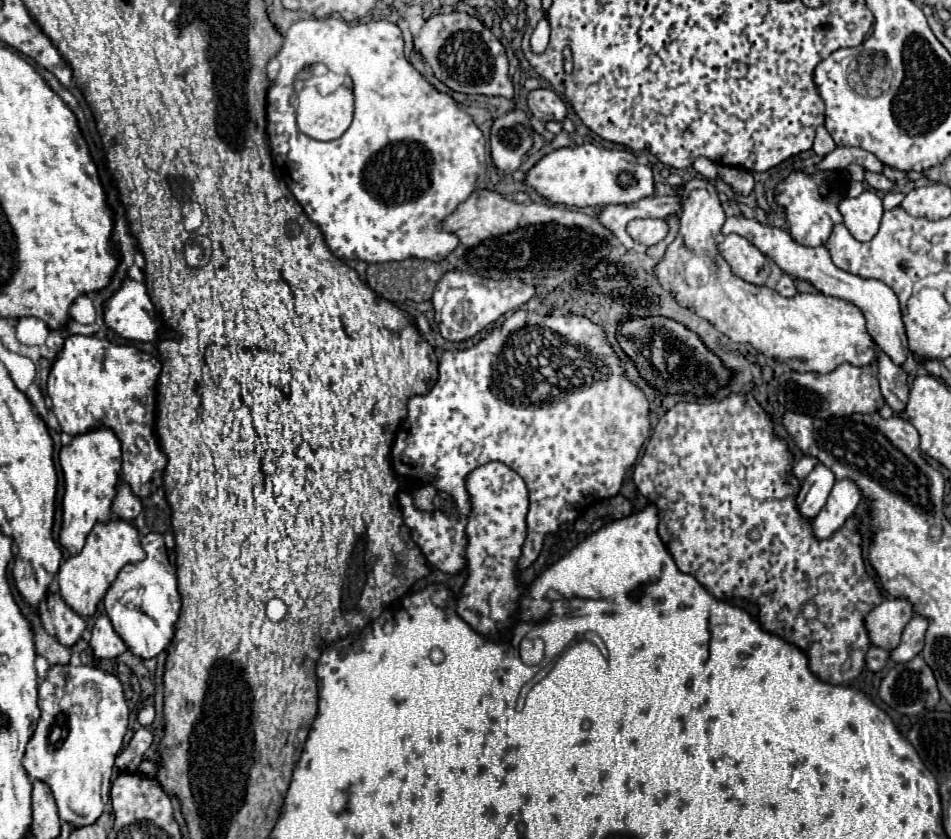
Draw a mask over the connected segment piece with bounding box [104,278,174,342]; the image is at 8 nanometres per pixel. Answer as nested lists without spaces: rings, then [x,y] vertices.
[[[124,278],[122,286],[104,302],[104,322],[122,338],[136,340],[136,342],[152,342],[156,338],[174,338],[174,332],[160,330],[162,320],[156,316],[156,310],[154,310],[154,304],[150,302],[146,286],[132,278]]]

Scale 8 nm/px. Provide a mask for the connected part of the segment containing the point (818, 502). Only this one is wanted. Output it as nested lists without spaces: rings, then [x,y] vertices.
[[[818,464],[800,484],[798,496],[796,496],[796,506],[800,510],[800,514],[806,520],[814,520],[818,516],[818,512],[824,508],[828,494],[834,486],[834,476],[828,468],[824,468],[822,464]]]

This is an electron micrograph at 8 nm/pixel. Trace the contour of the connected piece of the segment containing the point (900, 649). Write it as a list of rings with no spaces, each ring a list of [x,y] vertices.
[[[914,616],[900,638],[900,644],[890,652],[890,660],[894,662],[908,662],[914,656],[920,654],[920,648],[924,648],[924,628],[928,626],[928,620],[922,616]]]

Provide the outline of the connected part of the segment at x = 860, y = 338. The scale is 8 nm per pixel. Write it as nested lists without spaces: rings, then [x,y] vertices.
[[[694,178],[684,184],[682,192],[682,216],[680,216],[680,228],[674,238],[674,242],[666,248],[664,258],[654,266],[654,274],[664,290],[670,290],[676,296],[676,302],[692,312],[696,316],[708,320],[716,330],[726,334],[732,342],[750,344],[758,352],[762,352],[768,358],[774,358],[778,362],[788,364],[796,372],[832,372],[836,366],[848,362],[852,366],[866,366],[876,362],[876,344],[866,332],[864,316],[846,300],[824,296],[822,292],[816,294],[804,294],[796,292],[796,296],[786,298],[780,296],[776,290],[768,286],[756,286],[750,284],[736,274],[732,274],[730,266],[724,262],[724,258],[716,250],[716,236],[720,234],[720,228],[726,220],[726,214],[722,210],[722,204],[718,200],[718,192],[714,184],[702,182],[706,178]]]

